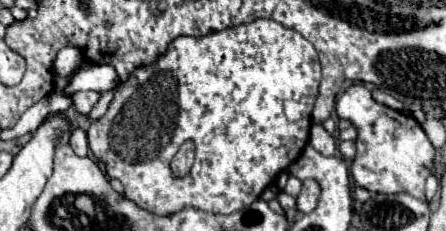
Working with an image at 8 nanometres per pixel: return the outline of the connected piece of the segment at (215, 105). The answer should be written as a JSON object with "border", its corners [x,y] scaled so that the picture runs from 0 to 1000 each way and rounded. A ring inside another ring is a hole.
{"border":[[[574,82],[570,100],[552,100],[552,108],[534,108],[534,117],[516,117],[489,143],[471,143],[457,160],[395,160],[377,203],[372,229],[363,229],[341,281],[323,281],[323,290],[305,290],[296,307],[296,325],[265,359],[265,377],[256,385],[256,429],[238,481],[238,498],[220,524],[206,524],[206,541],[197,550],[197,619],[202,619],[202,654],[211,662],[215,688],[224,688],[238,714],[238,749],[242,766],[269,775],[278,801],[278,844],[283,861],[300,870],[309,896],[345,922],[345,931],[390,931],[395,913],[413,905],[413,896],[430,896],[430,905],[448,905],[448,913],[466,913],[466,922],[525,922],[538,905],[561,896],[561,879],[570,879],[587,827],[614,792],[614,775],[641,740],[677,662],[677,645],[691,619],[691,584],[695,584],[695,541],[700,541],[700,463],[704,463],[704,429],[713,411],[713,368],[717,368],[717,273],[713,273],[713,229],[704,212],[704,195],[695,177],[686,177],[668,134],[646,126],[610,82]],[[430,602],[439,619],[439,697],[426,732],[426,749],[417,766],[386,766],[381,740],[381,697],[395,671],[399,636],[417,610]]]}

